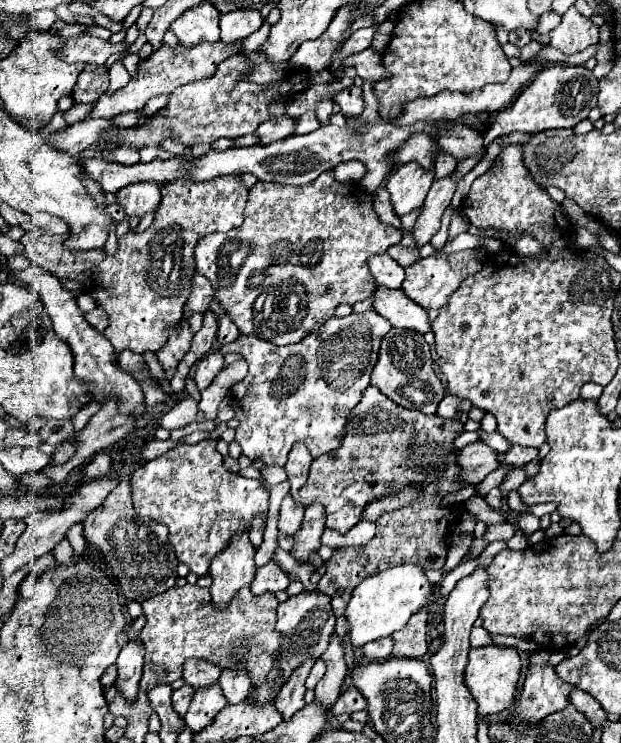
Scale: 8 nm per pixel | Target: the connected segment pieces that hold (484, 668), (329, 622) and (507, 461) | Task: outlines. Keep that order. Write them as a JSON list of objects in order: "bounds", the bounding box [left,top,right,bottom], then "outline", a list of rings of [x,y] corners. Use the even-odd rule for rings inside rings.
[{"bounds":[465,645,521,715],"outline":[[[489,645],[469,651],[469,665],[465,669],[465,683],[471,689],[475,701],[479,703],[479,715],[495,715],[509,709],[515,703],[517,681],[521,673],[521,655],[513,647]]]},{"bounds":[247,591,335,705],"outline":[[[321,591],[301,593],[301,595],[295,595],[295,597],[289,597],[277,609],[277,625],[275,625],[275,629],[283,637],[279,657],[275,653],[277,669],[267,675],[267,683],[265,685],[261,685],[261,687],[251,685],[251,691],[247,695],[249,701],[255,701],[259,705],[265,705],[267,701],[275,701],[275,697],[281,691],[283,683],[289,681],[291,673],[297,667],[301,667],[307,659],[319,659],[325,653],[325,649],[327,649],[327,645],[331,641],[331,635],[335,633],[335,615],[333,615],[333,609],[331,609],[331,597],[327,597]],[[275,677],[283,677],[283,683],[275,681]]]},{"bounds":[502,445,538,466],"outline":[[[512,445],[506,452],[502,465],[522,466],[531,462],[538,456],[538,449],[534,447],[521,447]]]}]

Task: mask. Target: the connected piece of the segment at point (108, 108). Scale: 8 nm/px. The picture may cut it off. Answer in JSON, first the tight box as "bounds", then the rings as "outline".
{"bounds":[91,41,241,119],"outline":[[[217,41],[217,43],[199,43],[199,45],[191,47],[191,49],[185,49],[183,45],[177,45],[173,49],[167,47],[167,45],[163,45],[145,63],[139,65],[137,79],[129,81],[127,87],[115,91],[111,95],[103,93],[103,97],[99,97],[99,101],[95,103],[95,109],[93,109],[91,117],[111,119],[111,117],[115,117],[119,113],[125,113],[125,111],[139,111],[155,95],[173,93],[179,85],[185,85],[189,81],[197,81],[197,79],[203,79],[203,77],[211,77],[211,73],[215,73],[217,65],[221,61],[225,61],[227,57],[237,55],[239,49],[241,49],[241,41],[229,43],[229,45],[223,43],[223,41]]]}

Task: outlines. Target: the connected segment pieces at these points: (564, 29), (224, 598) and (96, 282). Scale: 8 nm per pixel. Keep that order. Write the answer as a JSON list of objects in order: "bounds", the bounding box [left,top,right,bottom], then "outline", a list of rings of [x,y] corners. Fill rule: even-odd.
[{"bounds":[551,7,599,55],"outline":[[[571,7],[565,15],[559,27],[555,27],[551,33],[551,47],[563,51],[565,55],[579,53],[587,49],[589,45],[599,43],[599,29],[593,25],[591,19],[583,17],[575,7]]]},{"bounds":[209,533,257,607],"outline":[[[239,533],[227,549],[213,557],[209,573],[213,577],[211,597],[217,607],[227,607],[241,587],[251,585],[257,569],[253,557],[255,547],[249,541],[249,533]]]},{"bounds":[23,173,247,353],"outline":[[[231,173],[223,177],[215,177],[211,181],[191,181],[191,177],[183,177],[179,181],[167,183],[161,187],[161,203],[157,209],[157,217],[153,225],[145,231],[131,229],[125,233],[117,243],[115,255],[107,255],[105,249],[91,249],[91,253],[79,253],[73,249],[73,255],[69,255],[69,249],[63,249],[63,241],[67,239],[67,233],[53,235],[43,229],[33,229],[31,233],[23,235],[25,253],[31,263],[41,265],[43,269],[57,275],[61,281],[73,279],[83,285],[83,291],[95,299],[95,303],[109,315],[109,325],[103,335],[113,343],[117,353],[129,349],[133,353],[157,353],[167,343],[171,329],[179,325],[183,317],[183,305],[191,293],[191,281],[195,275],[195,245],[199,239],[203,239],[207,233],[227,233],[243,223],[243,209],[247,203],[247,187],[241,181],[241,173]]]}]

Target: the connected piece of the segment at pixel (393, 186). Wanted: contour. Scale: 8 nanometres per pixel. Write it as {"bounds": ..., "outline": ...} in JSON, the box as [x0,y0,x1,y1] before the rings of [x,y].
{"bounds":[387,161,433,217],"outline":[[[415,161],[401,165],[389,175],[387,189],[391,193],[391,203],[399,217],[423,205],[423,197],[427,197],[427,189],[431,187],[433,177],[433,169],[423,169]]]}

